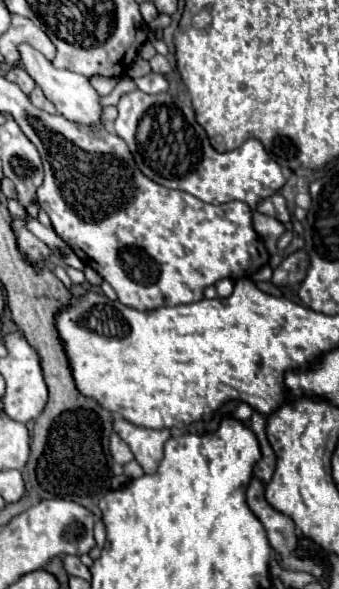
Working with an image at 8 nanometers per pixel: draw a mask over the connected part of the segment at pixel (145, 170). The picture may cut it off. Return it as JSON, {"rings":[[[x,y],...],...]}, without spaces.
{"rings":[[[134,90],[134,92],[126,92],[120,98],[116,108],[118,108],[118,118],[114,122],[114,132],[128,144],[128,148],[134,156],[134,162],[142,170],[142,174],[146,174],[150,180],[158,182],[160,186],[184,190],[208,204],[224,204],[230,200],[240,200],[240,202],[246,202],[248,206],[256,208],[258,200],[272,196],[286,182],[280,172],[278,162],[274,162],[266,154],[262,142],[258,142],[256,138],[246,140],[240,148],[230,150],[230,152],[214,150],[210,146],[210,140],[206,138],[206,134],[200,130],[202,126],[198,126],[192,102],[186,94],[170,94],[170,92],[146,94],[142,90]]]}

